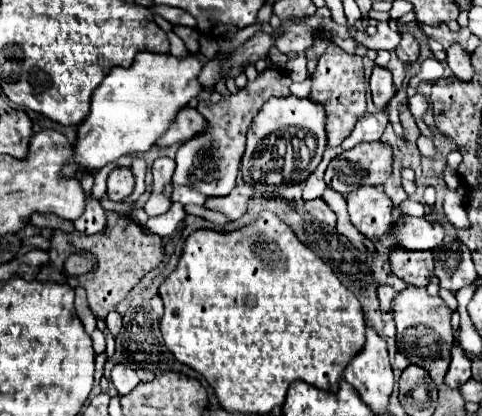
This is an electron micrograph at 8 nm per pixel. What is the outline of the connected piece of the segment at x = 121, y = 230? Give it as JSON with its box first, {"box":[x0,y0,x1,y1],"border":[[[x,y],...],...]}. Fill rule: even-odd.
{"box":[38,211,162,319],"border":[[[106,211],[106,227],[96,235],[78,235],[78,241],[74,241],[72,233],[54,231],[54,235],[50,239],[48,255],[50,255],[50,265],[40,271],[38,279],[40,281],[54,281],[54,279],[62,281],[62,279],[66,279],[66,283],[72,283],[72,287],[84,287],[88,291],[90,309],[94,311],[94,315],[98,319],[104,319],[148,271],[158,267],[158,263],[162,259],[162,241],[158,235],[146,233],[128,215]],[[86,253],[96,257],[96,261],[98,261],[96,269],[88,271],[86,275],[82,275],[78,279],[68,279],[62,273],[64,259],[68,255],[86,255]]]}

